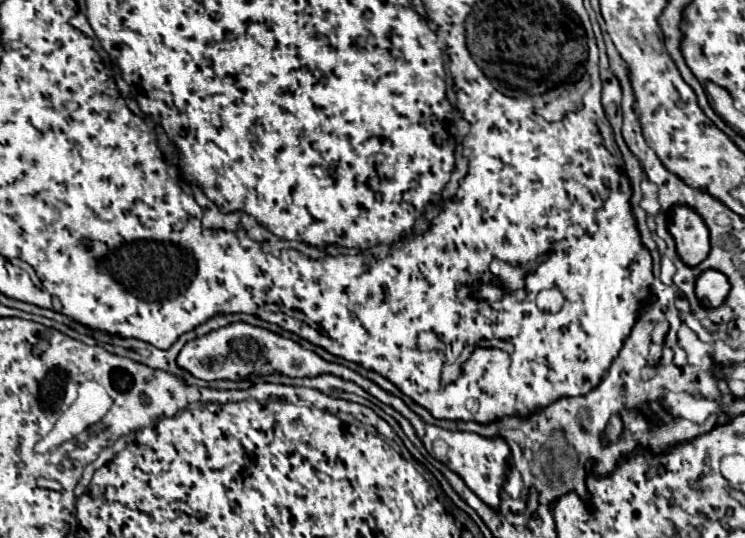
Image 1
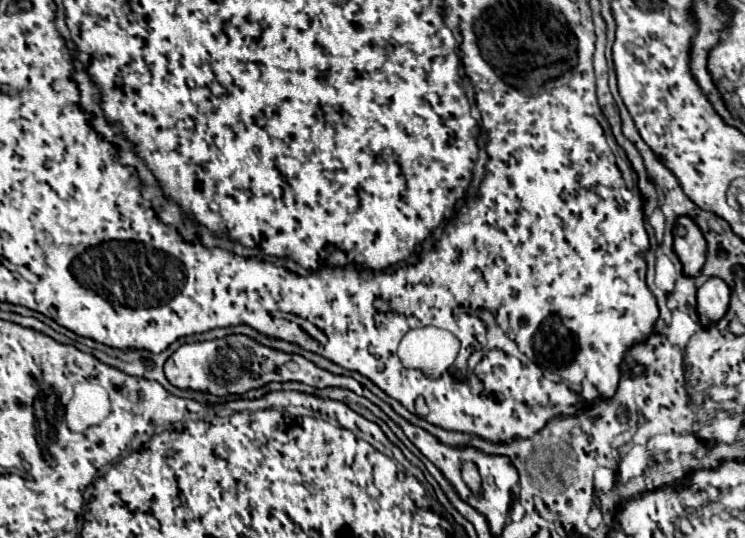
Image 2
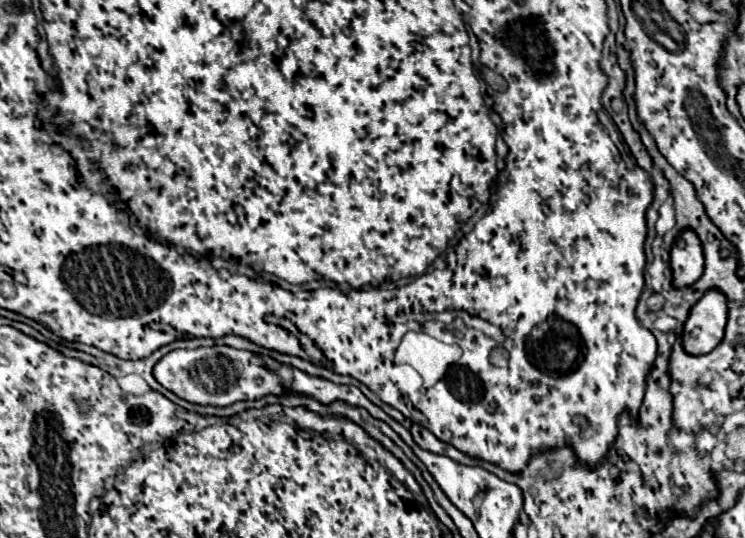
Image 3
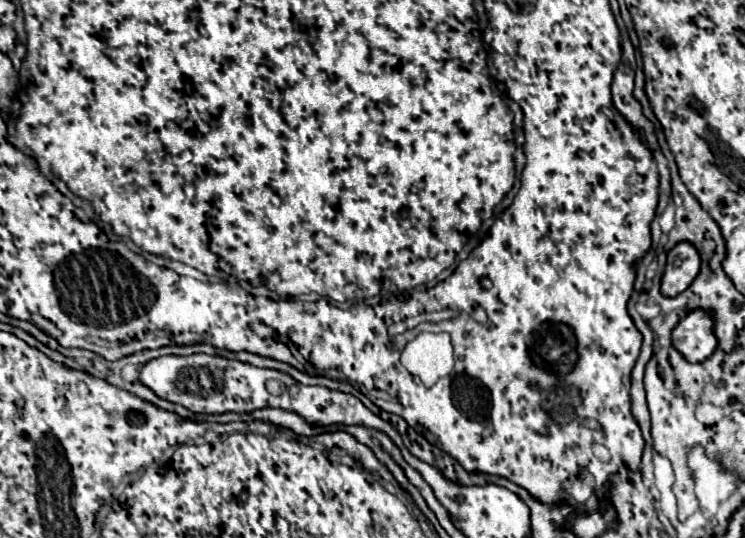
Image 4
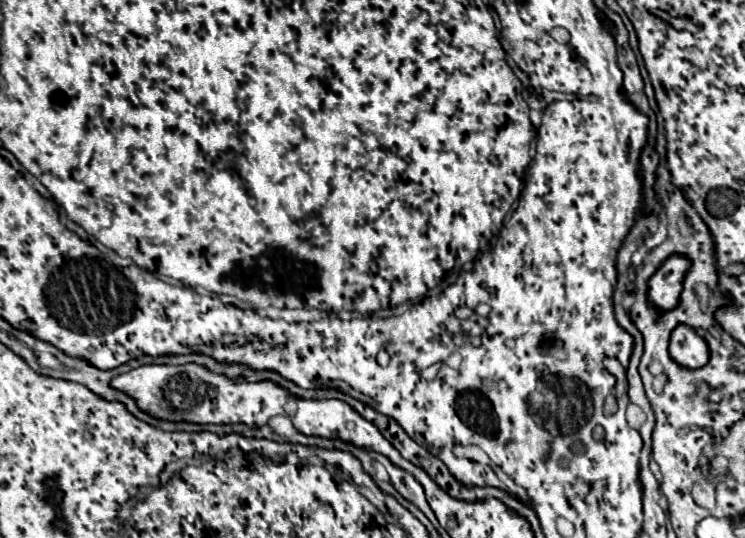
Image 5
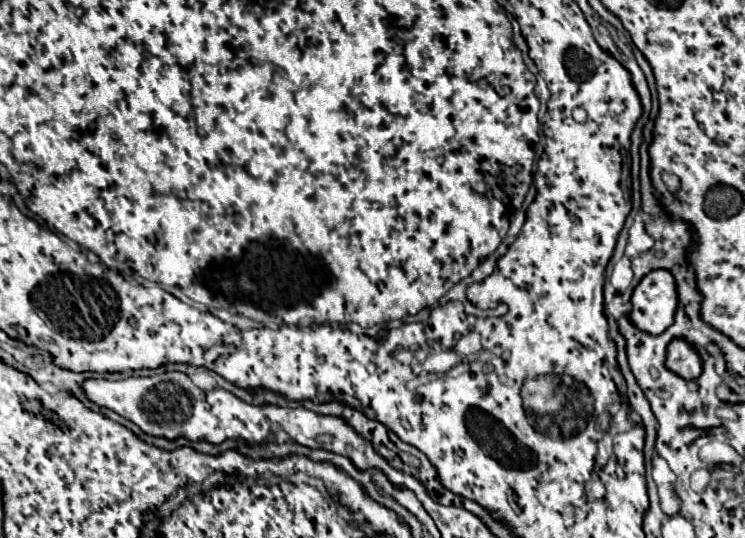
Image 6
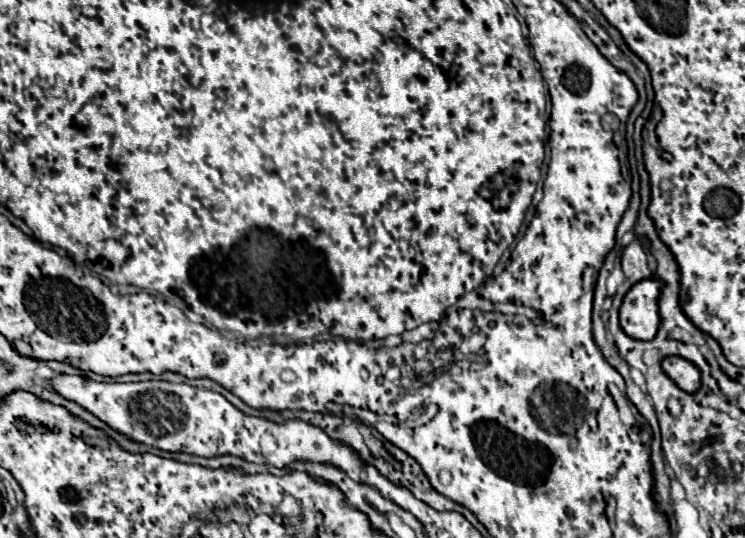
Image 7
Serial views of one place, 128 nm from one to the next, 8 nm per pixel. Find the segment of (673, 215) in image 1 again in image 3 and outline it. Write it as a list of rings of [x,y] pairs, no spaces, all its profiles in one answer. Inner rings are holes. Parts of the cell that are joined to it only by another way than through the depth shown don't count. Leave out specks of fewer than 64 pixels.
[[[690,228],[680,232],[676,238],[672,252],[670,252],[670,262],[672,262],[672,272],[674,272],[674,286],[684,288],[694,284],[704,270],[704,254],[700,252],[700,240],[696,232]]]

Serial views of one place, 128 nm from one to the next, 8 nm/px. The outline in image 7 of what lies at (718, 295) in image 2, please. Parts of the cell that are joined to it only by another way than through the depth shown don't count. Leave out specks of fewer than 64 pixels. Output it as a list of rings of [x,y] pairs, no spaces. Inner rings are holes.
[[[668,356],[668,358],[662,362],[662,368],[664,368],[664,372],[666,372],[682,390],[686,390],[686,392],[696,392],[696,390],[700,388],[700,370],[698,370],[692,362],[688,362],[688,360],[680,358],[680,356]]]

